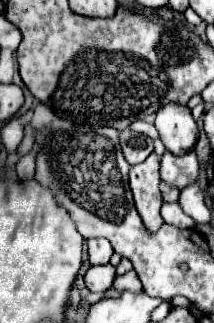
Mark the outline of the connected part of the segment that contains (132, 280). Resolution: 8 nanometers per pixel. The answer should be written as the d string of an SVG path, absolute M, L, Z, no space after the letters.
M134 269L121 276L116 276L115 283L113 283L113 289L119 289L119 291L143 291L141 287L141 281Z

